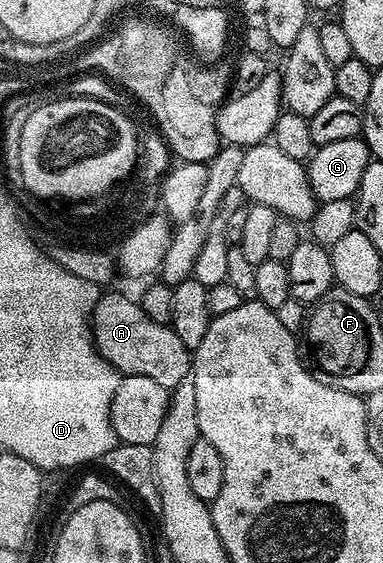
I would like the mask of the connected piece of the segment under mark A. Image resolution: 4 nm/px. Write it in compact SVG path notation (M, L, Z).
M101 294L92 310L92 339L96 342L96 351L121 376L141 375L158 381L166 388L176 387L181 381L189 378L192 370L193 352L182 345L178 333L167 323L150 321L142 313L135 298L127 299L124 295Z

